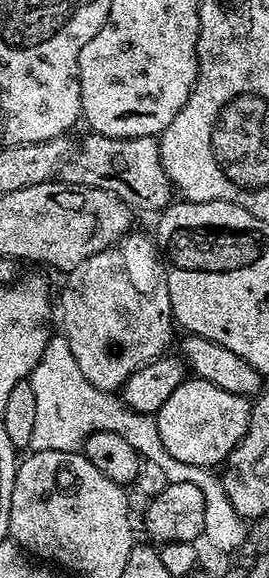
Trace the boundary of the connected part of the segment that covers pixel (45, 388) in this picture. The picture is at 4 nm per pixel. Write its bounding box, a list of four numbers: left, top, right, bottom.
[28,336,247,552]

